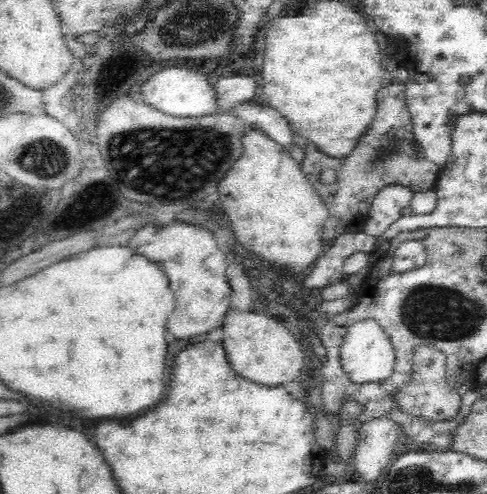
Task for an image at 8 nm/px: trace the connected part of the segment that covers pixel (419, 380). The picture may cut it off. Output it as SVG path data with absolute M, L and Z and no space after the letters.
M431 345L419 346L412 354L412 380L396 394L398 406L402 412L413 417L424 418L431 422L438 422L456 416L461 398L458 393L447 385L445 381L446 358L439 350Z

